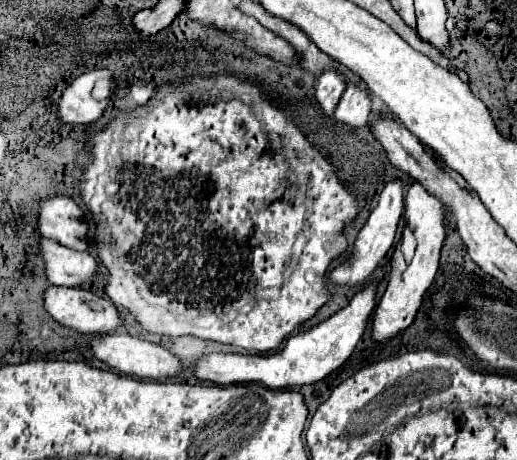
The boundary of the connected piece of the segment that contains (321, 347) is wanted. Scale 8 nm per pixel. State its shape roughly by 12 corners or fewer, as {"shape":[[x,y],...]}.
{"shape":[[379,278],[275,354],[213,352],[193,374],[273,390],[315,384],[361,340]]}

